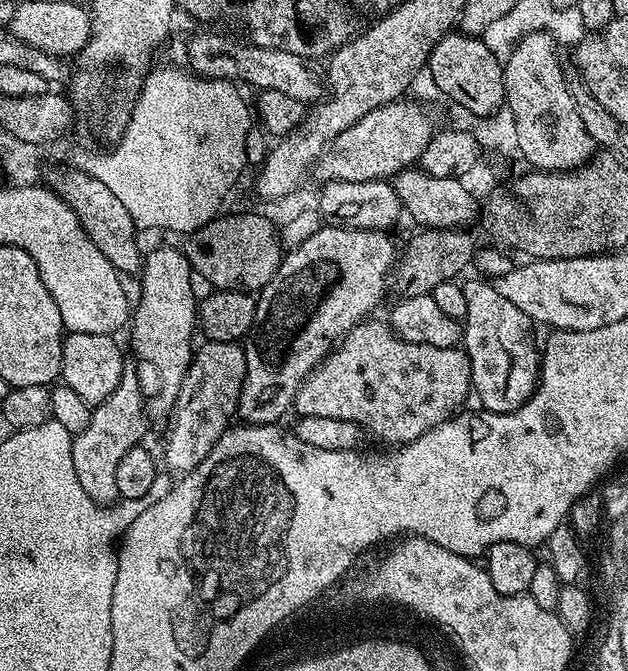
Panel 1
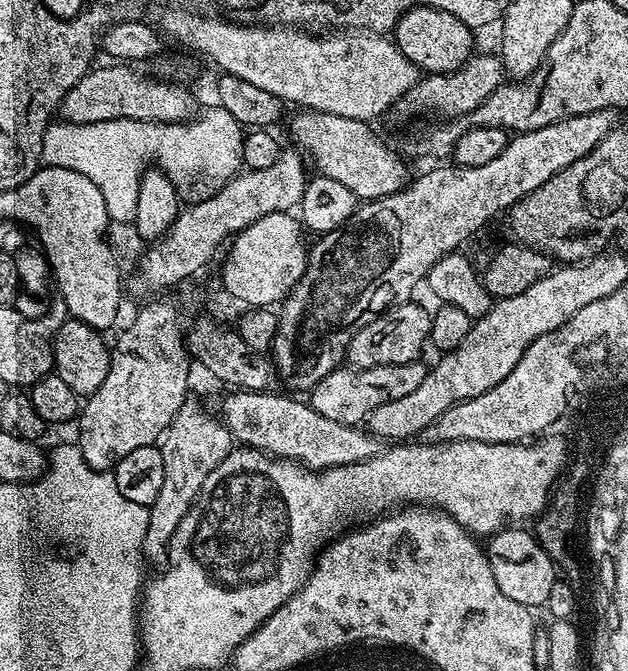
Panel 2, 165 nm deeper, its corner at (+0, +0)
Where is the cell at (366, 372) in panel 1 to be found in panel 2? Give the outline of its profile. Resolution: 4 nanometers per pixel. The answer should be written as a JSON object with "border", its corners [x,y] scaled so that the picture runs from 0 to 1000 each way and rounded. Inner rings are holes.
{"border":[[[664,539],[568,550],[543,545],[535,553],[519,557],[513,569],[495,578],[494,601],[500,611],[506,611],[506,617],[513,617],[513,623],[527,623],[529,627],[546,632],[572,633],[584,627],[596,605],[608,605],[608,599],[627,599],[627,593],[640,593],[645,587],[653,587],[653,581],[666,581],[678,556],[677,544],[672,544],[674,541]]]}

